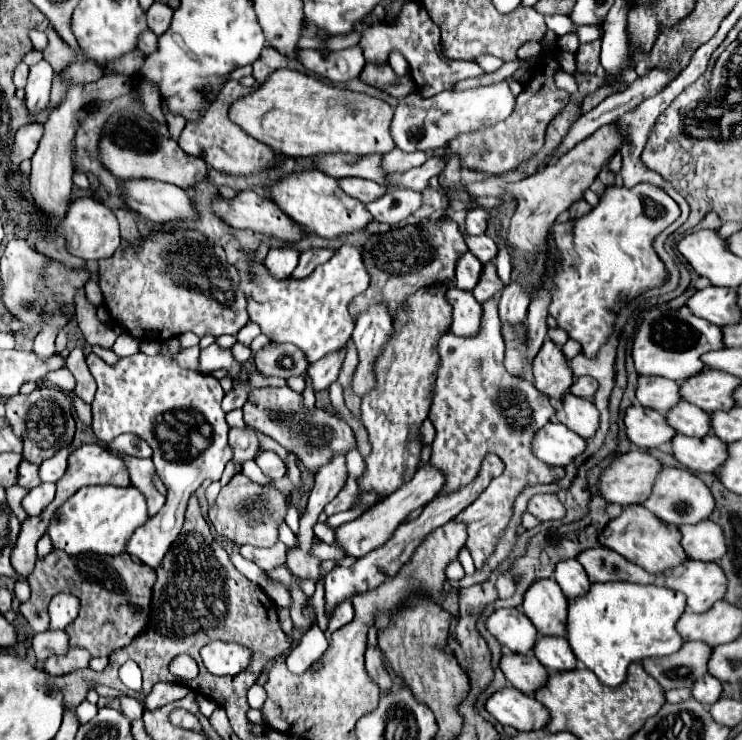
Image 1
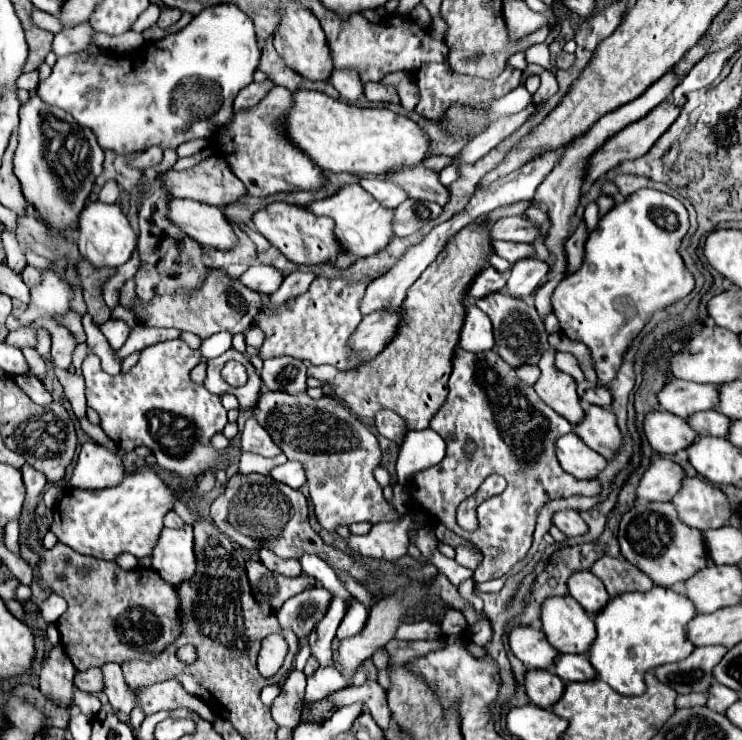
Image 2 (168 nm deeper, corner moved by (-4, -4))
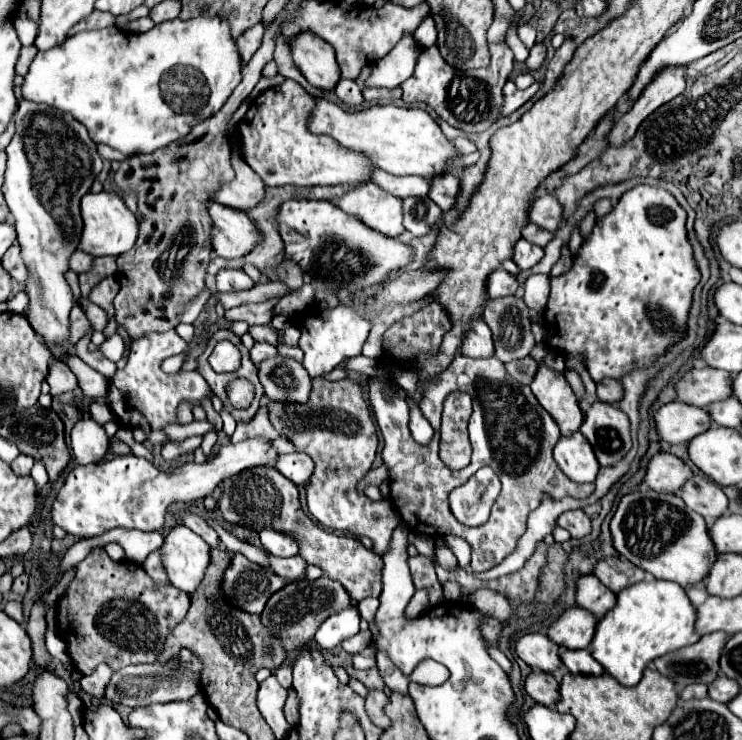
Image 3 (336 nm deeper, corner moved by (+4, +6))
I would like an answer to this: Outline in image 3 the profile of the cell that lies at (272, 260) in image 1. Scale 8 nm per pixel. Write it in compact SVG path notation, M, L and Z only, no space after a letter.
M223 269L217 273L217 293L243 291L251 287L253 287L253 281L245 275L243 269Z

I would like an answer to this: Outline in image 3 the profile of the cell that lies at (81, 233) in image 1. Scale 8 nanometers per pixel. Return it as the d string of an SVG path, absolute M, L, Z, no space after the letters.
M113 191L87 193L81 199L81 215L83 215L85 225L83 225L79 249L83 249L85 253L89 253L93 257L99 257L99 255L115 255L117 257L135 245L137 233L139 233L139 221L127 209L127 205L119 193L113 193Z

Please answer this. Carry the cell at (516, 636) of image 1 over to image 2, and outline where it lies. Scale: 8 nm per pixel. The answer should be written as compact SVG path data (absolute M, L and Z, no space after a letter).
M513 627L509 633L509 647L527 669L547 669L553 665L557 651L549 645L543 631L529 627Z

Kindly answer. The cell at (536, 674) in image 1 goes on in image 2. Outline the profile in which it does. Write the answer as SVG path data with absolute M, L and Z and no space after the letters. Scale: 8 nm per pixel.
M531 669L525 673L525 693L531 703L549 709L563 695L563 681L553 671L547 669Z

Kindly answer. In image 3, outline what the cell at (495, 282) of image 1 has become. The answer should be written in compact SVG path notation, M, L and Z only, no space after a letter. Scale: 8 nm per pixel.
M519 297L489 299L483 321L489 325L495 341L495 357L503 363L523 359L535 347L531 333L529 307Z

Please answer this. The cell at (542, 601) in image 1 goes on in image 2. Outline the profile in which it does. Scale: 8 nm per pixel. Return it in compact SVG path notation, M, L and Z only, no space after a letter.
M555 597L543 603L543 633L559 653L585 653L595 639L593 617L571 597Z

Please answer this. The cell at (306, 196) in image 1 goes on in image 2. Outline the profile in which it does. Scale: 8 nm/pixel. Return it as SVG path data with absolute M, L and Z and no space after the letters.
M343 185L335 195L313 201L305 209L311 211L313 215L327 215L335 221L335 239L341 247L341 253L337 255L337 265L339 267L349 267L355 259L381 251L389 243L389 239L393 237L391 211L381 207L359 185Z

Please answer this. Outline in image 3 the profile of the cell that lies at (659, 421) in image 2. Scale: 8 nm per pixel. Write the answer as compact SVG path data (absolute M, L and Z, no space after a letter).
M671 401L655 413L657 433L667 443L687 443L693 437L705 433L713 421L707 409Z

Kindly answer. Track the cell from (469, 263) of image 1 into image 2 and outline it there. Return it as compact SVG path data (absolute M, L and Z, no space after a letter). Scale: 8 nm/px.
M483 267L479 271L479 275L473 279L473 283L469 285L469 291L467 295L471 299L481 299L489 293L495 293L495 291L503 291L505 289L505 281L507 277L499 271L495 271L493 267Z

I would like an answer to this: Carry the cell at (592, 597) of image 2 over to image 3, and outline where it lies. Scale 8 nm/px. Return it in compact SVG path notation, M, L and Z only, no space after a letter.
M585 575L577 581L577 603L597 619L601 619L603 613L611 611L611 607L615 607L615 601L617 595L609 591L595 575Z

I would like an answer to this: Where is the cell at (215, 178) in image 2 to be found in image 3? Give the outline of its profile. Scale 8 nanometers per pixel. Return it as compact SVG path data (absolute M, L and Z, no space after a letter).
M233 151L233 169L235 169L235 179L227 185L223 185L217 193L215 193L215 201L231 207L231 209L239 209L239 211L249 211L255 205L259 205L259 201L265 199L265 183L263 179L259 179L259 175L253 173L253 169L241 161L235 151Z

